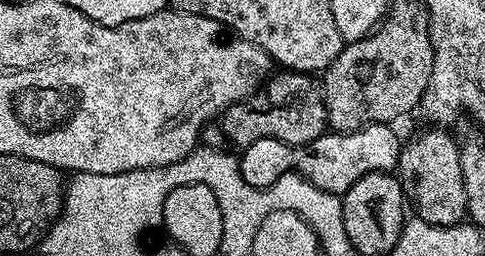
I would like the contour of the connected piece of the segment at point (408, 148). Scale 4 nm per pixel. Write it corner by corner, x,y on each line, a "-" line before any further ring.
432,129
416,135
400,149
398,178
404,198
414,210
415,218
439,227
454,227
465,222
468,206
466,189
462,186
460,145
447,135
447,130

